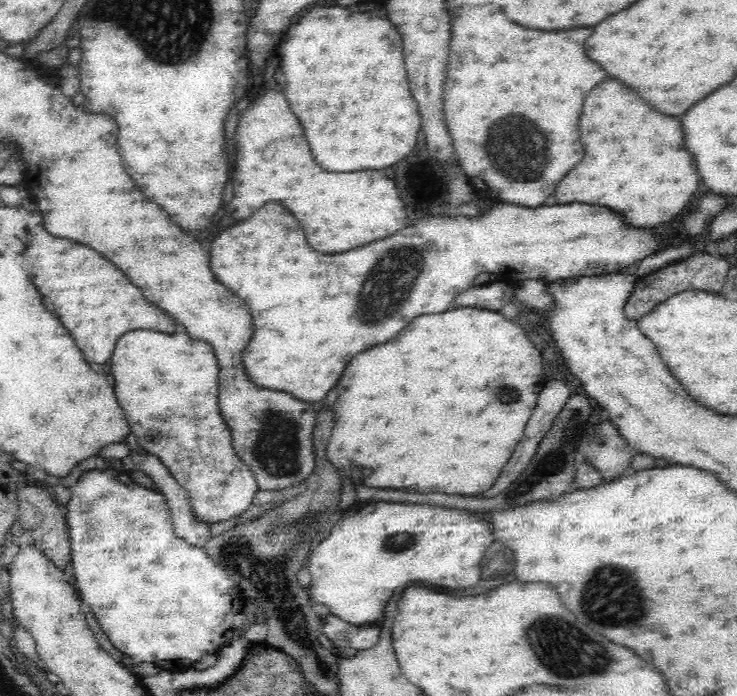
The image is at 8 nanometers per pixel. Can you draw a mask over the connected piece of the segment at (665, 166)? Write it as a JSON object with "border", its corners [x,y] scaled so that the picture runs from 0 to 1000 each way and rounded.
{"border":[[[833,112],[814,118],[792,144],[787,193],[792,204],[792,230],[757,264],[757,273],[752,276],[757,295],[773,290],[817,293],[844,305],[858,325],[885,328],[909,313],[923,313],[923,302],[939,290],[939,279],[947,273],[947,250],[939,221],[928,216],[925,175],[887,161],[858,126],[844,124]]]}

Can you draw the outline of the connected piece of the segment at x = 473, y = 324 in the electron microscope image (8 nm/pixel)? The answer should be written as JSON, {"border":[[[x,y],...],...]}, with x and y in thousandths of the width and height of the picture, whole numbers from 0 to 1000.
{"border":[[[619,443],[602,451],[575,451],[564,457],[559,466],[554,466],[537,486],[532,486],[524,494],[507,497],[491,509],[486,509],[472,529],[467,532],[461,543],[461,569],[453,580],[456,592],[456,609],[448,626],[448,641],[445,641],[445,658],[450,661],[453,670],[464,672],[480,693],[507,698],[507,701],[551,701],[554,707],[602,707],[602,710],[630,710],[630,713],[651,711],[668,701],[673,687],[678,687],[687,664],[697,652],[697,644],[703,641],[711,612],[719,603],[725,586],[727,586],[727,572],[733,566],[733,552],[738,546],[738,517],[735,504],[716,489],[716,481],[711,480],[710,466],[703,461],[689,463],[681,451],[665,448],[665,445],[649,445],[649,443]]]}

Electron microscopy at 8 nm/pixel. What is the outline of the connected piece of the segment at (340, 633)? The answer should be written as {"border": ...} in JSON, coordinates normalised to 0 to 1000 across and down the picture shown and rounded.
{"border":[[[442,885],[440,891],[441,894],[436,895],[436,907],[442,909],[456,930],[475,930],[484,935],[497,934],[510,925],[513,911],[516,911],[513,902],[505,902],[505,899],[483,902],[456,885]]]}

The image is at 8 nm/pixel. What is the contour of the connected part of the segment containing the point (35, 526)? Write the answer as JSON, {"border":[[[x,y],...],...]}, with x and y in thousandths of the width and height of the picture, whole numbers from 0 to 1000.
{"border":[[[41,698],[27,708],[22,707],[24,718],[24,746],[34,761],[42,761],[47,784],[79,816],[90,819],[98,807],[98,784],[92,773],[92,750],[88,747],[90,727],[76,723],[66,704],[60,698]]]}

